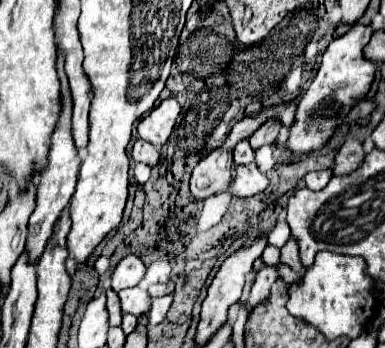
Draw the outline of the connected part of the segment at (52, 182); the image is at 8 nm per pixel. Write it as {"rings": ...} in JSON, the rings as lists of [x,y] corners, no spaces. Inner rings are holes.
{"rings":[[[59,51],[57,53],[57,75],[61,81],[61,113],[59,113],[59,121],[51,133],[51,147],[49,147],[49,155],[47,155],[47,165],[39,175],[39,187],[37,187],[37,207],[29,219],[29,237],[27,237],[27,253],[29,259],[33,263],[39,261],[43,249],[45,249],[45,241],[49,237],[49,233],[53,231],[53,225],[57,221],[57,217],[61,215],[61,211],[69,205],[73,193],[75,193],[75,185],[77,185],[77,175],[79,175],[79,165],[81,165],[81,155],[79,149],[73,143],[73,133],[71,133],[71,109],[73,109],[73,99],[71,99],[71,91],[69,91],[69,81],[63,69],[65,63],[65,55]]]}

